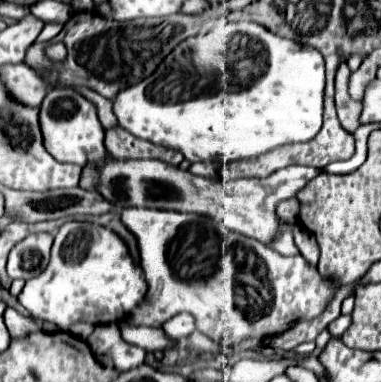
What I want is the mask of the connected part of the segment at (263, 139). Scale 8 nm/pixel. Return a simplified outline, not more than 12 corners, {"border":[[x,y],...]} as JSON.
{"border":[[228,21],[224,61],[180,43],[114,99],[190,163],[322,129],[314,47]]}

